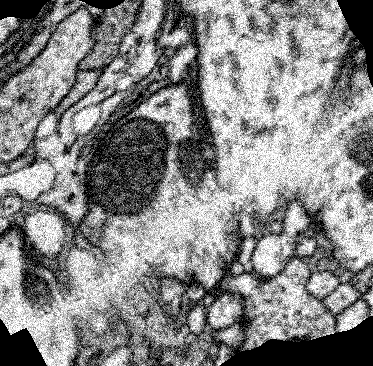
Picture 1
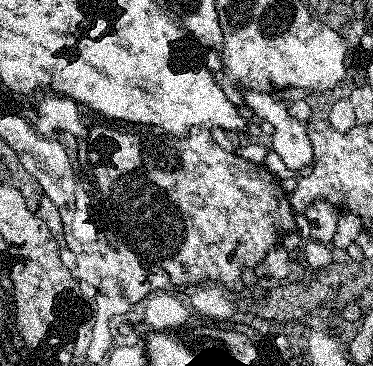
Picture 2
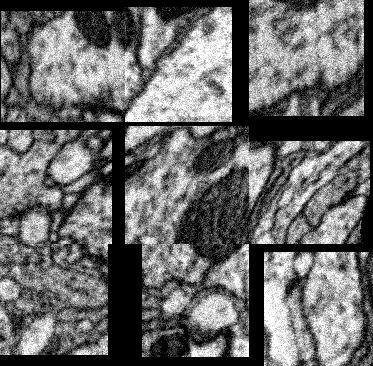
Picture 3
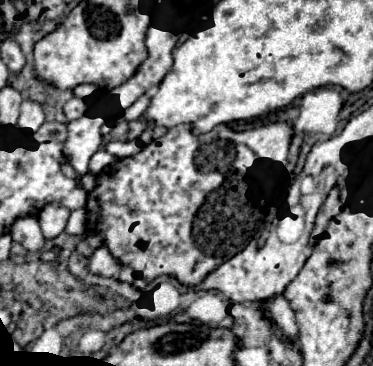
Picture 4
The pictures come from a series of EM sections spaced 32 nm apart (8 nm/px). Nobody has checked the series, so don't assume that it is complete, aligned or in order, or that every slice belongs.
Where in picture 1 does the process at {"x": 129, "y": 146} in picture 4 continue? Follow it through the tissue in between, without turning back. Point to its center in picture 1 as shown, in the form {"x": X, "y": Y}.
{"x": 246, "y": 224}

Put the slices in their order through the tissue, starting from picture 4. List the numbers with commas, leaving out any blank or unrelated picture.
4, 2, 1, 3

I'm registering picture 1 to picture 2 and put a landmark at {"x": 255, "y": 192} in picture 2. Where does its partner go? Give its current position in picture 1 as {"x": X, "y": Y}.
{"x": 215, "y": 239}

